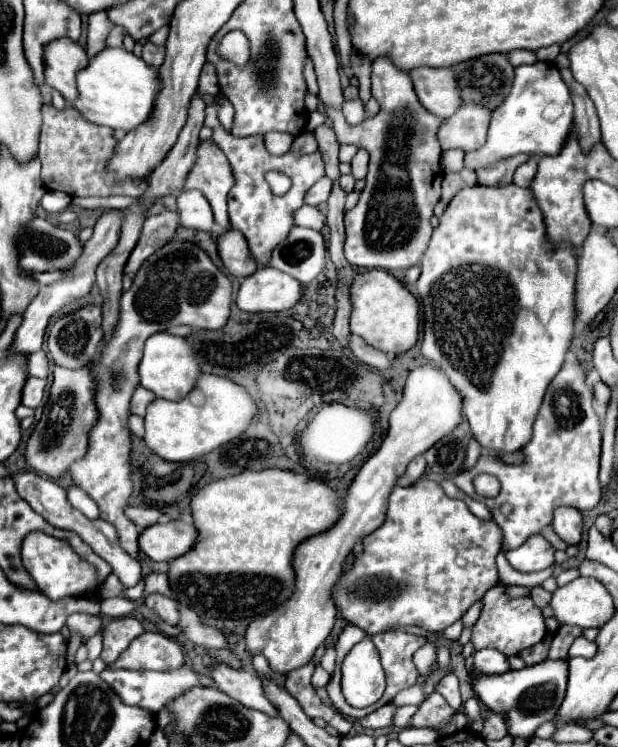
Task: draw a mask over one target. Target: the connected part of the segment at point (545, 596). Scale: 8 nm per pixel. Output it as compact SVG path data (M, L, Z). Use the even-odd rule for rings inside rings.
M541 586L530 590L530 596L538 608L543 609L546 604L550 604L552 594L544 590Z

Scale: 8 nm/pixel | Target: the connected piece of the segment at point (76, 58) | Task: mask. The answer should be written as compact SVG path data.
M68 38L52 40L44 46L44 64L46 84L72 102L76 98L76 72L88 64L86 50Z

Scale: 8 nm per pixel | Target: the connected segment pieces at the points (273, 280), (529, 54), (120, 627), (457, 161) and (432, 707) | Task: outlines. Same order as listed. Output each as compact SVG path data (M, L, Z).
M258 268L252 276L244 278L238 290L236 306L242 312L280 312L286 308L292 308L302 296L302 284L290 278L288 274L276 270L276 268Z
M514 50L514 52L508 54L508 58L510 58L510 62L512 62L514 66L534 64L534 62L538 62L536 52L532 52L532 50Z
M114 618L102 628L104 648L102 648L102 660L106 664L116 662L116 658L128 648L128 644L138 638L144 632L142 624L136 618Z
M446 150L442 154L442 168L444 168L444 158L446 158L446 170L454 172L464 166L464 152L462 150Z
M432 692L432 696L428 696L424 700L424 704L420 704L418 712L414 714L412 726L444 730L450 724L452 716L454 716L454 710L444 700L444 696L440 696L438 692Z

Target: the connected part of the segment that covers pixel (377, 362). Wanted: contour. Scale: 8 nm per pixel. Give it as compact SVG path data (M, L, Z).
M354 334L350 336L350 348L352 348L352 354L360 362L364 362L364 364L368 364L368 366L372 366L376 370L388 370L392 366L392 360L384 352L368 346L362 338L356 338Z

